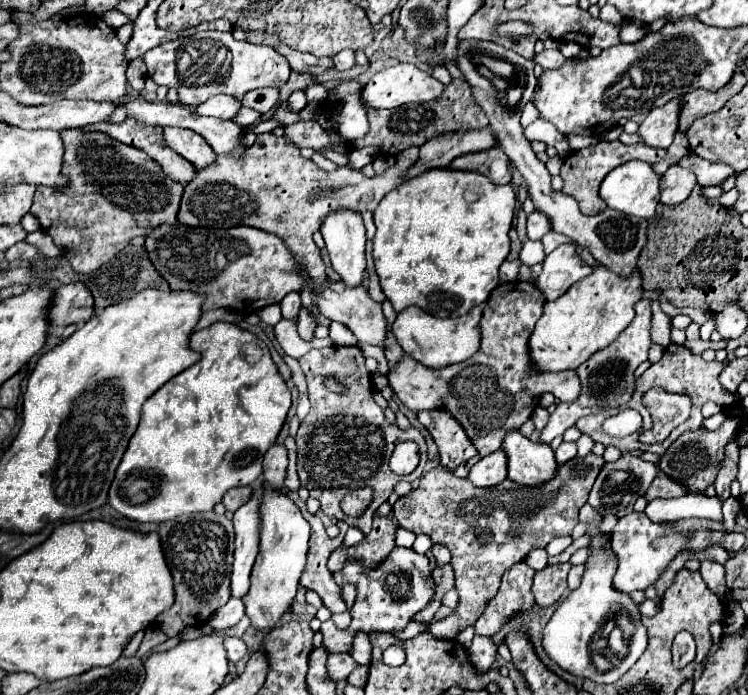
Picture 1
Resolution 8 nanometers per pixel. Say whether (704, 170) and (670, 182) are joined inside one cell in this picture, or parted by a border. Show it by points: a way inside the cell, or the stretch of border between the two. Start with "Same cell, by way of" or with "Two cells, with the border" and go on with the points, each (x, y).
Two cells, with the border (679, 164), (681, 167), (689, 169), (689, 171), (692, 171), (695, 174), (698, 184)

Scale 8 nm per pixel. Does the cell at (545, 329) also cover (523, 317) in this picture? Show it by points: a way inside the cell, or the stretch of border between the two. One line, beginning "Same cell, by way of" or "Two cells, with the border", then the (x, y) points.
Two cells, with the border (546, 300), (541, 318), (537, 321), (529, 337), (529, 355), (532, 368), (534, 372), (546, 374), (576, 370)

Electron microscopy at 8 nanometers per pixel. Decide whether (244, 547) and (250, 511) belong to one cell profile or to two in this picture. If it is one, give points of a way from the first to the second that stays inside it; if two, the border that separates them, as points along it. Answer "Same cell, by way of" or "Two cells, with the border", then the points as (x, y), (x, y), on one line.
Same cell, by way of (248, 530)

